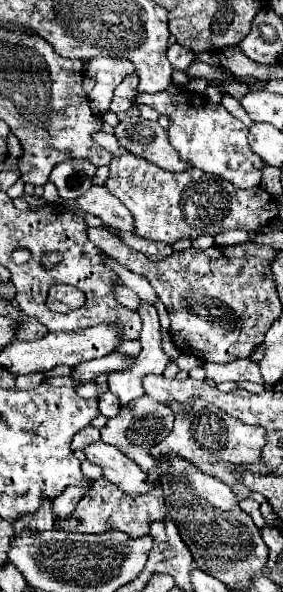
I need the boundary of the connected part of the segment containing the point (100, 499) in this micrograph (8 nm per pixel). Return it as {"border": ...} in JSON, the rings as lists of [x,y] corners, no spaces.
{"border":[[[98,478],[94,480],[94,486],[90,486],[90,490],[86,492],[86,498],[82,498],[76,510],[70,514],[70,518],[56,520],[56,528],[66,532],[104,532],[106,528],[116,528],[130,536],[144,536],[150,530],[150,522],[162,518],[166,518],[166,504],[160,486],[156,486],[148,494],[130,496],[118,490],[110,480]]]}

